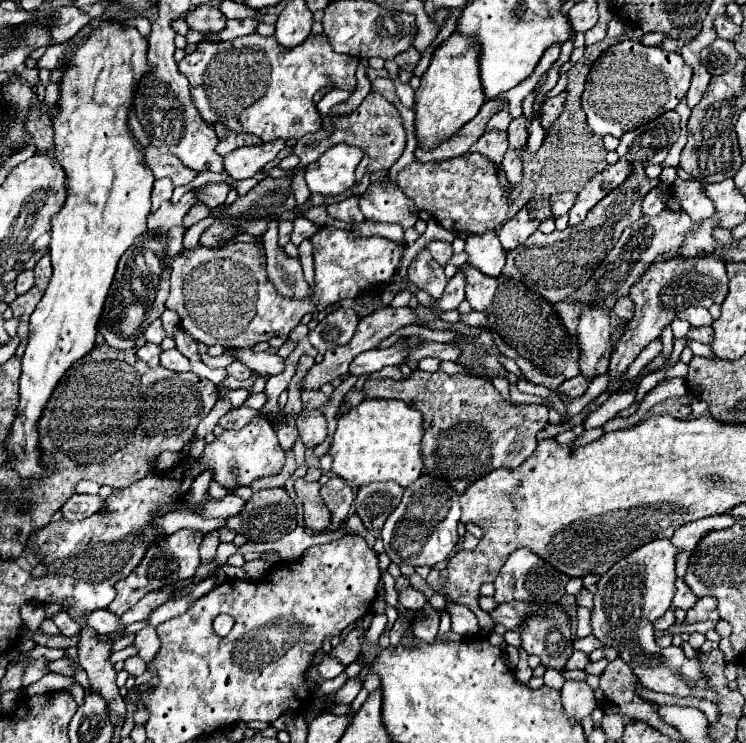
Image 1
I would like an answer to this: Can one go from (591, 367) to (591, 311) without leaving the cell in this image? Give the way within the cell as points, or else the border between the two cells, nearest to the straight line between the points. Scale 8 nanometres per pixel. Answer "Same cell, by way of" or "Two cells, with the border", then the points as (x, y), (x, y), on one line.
Same cell, by way of (598, 322)

